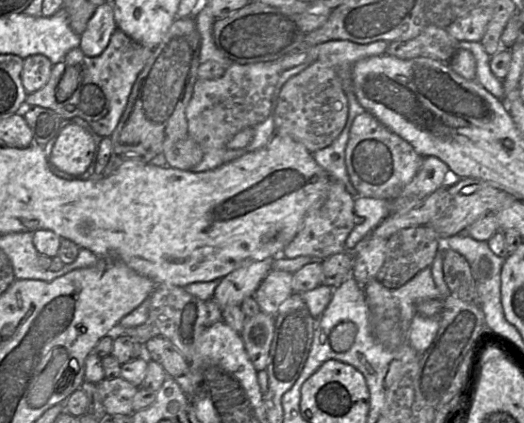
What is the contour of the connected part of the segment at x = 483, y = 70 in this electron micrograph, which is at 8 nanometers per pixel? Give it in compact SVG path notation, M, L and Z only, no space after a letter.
M462 41L458 43L458 49L465 49L472 53L476 62L475 80L481 84L489 93L499 100L504 99L502 80L496 78L491 72L490 57L480 42Z

